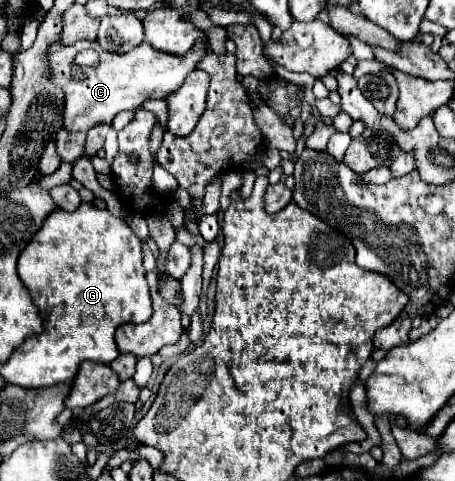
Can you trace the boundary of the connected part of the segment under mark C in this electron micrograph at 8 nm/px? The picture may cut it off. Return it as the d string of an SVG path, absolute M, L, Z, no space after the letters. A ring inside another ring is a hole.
M207 36L199 38L185 56L159 52L159 50L151 48L151 44L147 44L147 42L135 46L127 54L109 54L103 48L99 48L99 42L89 42L89 40L77 42L75 46L53 44L49 48L51 80L55 84L61 84L61 88L65 92L65 128L69 132L87 132L89 128L93 128L97 124L111 124L119 112L135 110L149 98L169 96L171 92L181 88L187 74L191 70L195 70L197 62L205 54L207 54ZM87 48L97 50L101 56L101 62L97 68L83 68L83 74L87 74L83 80L73 80L71 66L73 66L75 54L81 50L87 50Z

